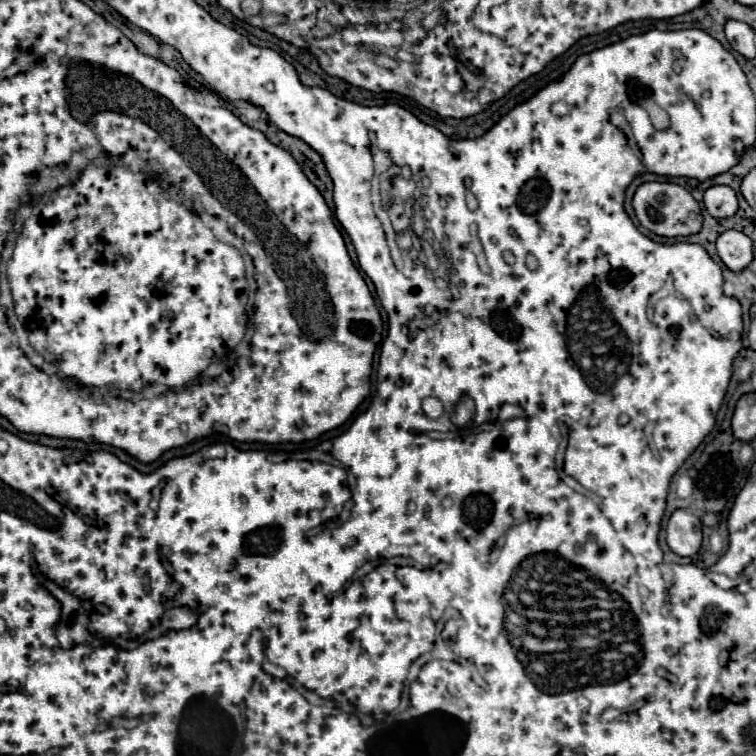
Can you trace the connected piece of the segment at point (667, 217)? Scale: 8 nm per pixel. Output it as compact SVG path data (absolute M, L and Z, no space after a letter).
M672 182L640 184L632 198L632 206L640 224L658 236L666 236L666 238L690 236L690 234L696 234L702 226L702 214L700 214L698 202L692 198L692 194L686 188Z

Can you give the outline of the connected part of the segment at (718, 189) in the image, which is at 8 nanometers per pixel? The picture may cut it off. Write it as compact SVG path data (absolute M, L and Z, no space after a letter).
M716 184L704 192L704 206L714 218L728 218L736 212L738 198L730 186Z

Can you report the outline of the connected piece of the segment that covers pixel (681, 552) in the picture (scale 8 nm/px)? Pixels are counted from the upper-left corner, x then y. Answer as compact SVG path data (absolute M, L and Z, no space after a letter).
M676 510L666 526L668 546L678 556L694 556L702 544L702 522L688 510Z

